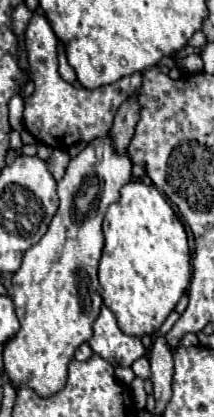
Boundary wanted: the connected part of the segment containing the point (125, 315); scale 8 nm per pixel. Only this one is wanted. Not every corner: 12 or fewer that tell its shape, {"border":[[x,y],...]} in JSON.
{"border":[[141,180],[105,214],[105,306],[89,346],[145,354],[187,290],[191,252],[165,196]]}

